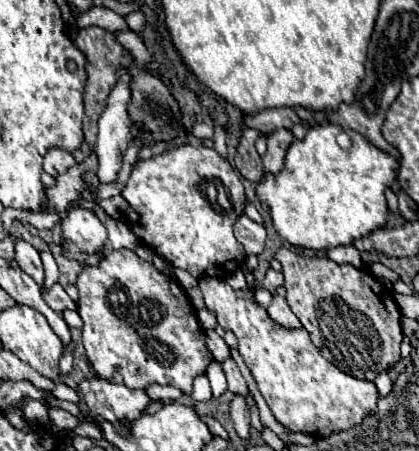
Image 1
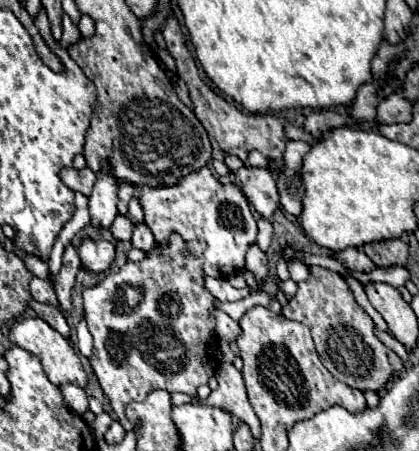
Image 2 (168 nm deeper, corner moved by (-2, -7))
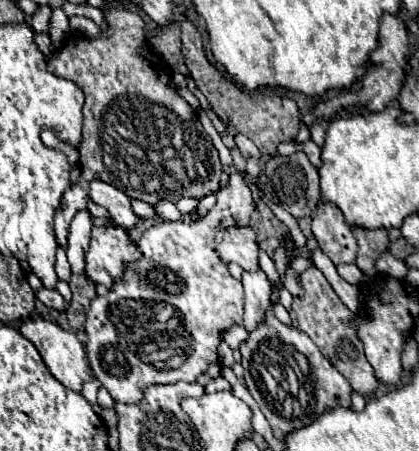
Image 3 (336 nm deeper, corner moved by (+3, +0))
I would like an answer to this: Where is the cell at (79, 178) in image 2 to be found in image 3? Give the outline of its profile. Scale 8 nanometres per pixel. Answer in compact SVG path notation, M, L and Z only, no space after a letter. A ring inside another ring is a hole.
M93 178L87 182L87 190L89 190L89 200L95 204L101 204L103 208L107 208L107 212L111 214L111 218L121 224L123 228L131 230L137 222L137 216L131 212L129 206L129 198L127 194L123 194L121 190L117 190L115 186Z

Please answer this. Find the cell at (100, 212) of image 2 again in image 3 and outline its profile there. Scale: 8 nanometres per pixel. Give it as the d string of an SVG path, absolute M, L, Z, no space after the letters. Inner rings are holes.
M79 210L73 218L71 232L69 232L69 246L67 246L67 260L71 264L71 270L75 274L85 274L83 268L83 256L89 248L89 238L91 238L91 226L93 226L93 216L89 210Z

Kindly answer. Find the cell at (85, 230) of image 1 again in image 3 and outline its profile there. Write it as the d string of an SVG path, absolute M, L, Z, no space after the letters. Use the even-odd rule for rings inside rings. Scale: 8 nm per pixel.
M93 228L91 244L85 254L85 274L95 282L111 288L123 276L123 264L135 260L135 246L123 228Z

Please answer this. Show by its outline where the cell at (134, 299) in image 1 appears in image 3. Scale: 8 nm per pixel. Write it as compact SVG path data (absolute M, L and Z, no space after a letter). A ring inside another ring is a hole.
M233 172L229 174L229 180L227 184L221 184L219 192L217 192L217 204L209 210L207 214L207 220L203 220L203 224L191 224L191 222L157 222L153 224L151 228L147 228L141 238L135 242L137 246L137 252L139 252L139 258L129 262L127 268L125 268L125 274L123 278L119 278L111 290L105 294L105 296L95 296L91 300L91 306L89 306L89 312L87 312L87 322L85 322L85 332L87 332L87 344L85 344L85 350L87 350L87 360L91 364L91 370L95 372L95 376L99 378L99 382L107 388L107 392L113 396L113 400L119 400L119 402L125 402L125 404L137 404L141 398L143 398L143 392L147 386L151 384L173 384L173 382L197 382L197 378L207 370L209 364L215 364L217 362L217 346L221 342L221 334L225 328L233 326L233 324L241 324L243 322L243 286L239 280L235 280L229 270L227 270L227 264L223 260L219 260L219 254L213 250L215 246L215 236L213 236L213 230L215 230L215 224L221 222L223 216L233 216L235 220L239 220L239 224L249 224L249 216L255 212L255 202L253 202L253 190L249 186L249 182L245 180L245 176L241 172Z

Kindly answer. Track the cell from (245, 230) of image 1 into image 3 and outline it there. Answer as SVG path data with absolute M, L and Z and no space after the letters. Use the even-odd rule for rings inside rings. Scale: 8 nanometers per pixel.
M257 268L255 272L243 272L243 288L245 288L245 316L243 316L243 326L251 332L259 320L263 320L263 312L271 306L269 294L271 294L271 284L267 274Z

